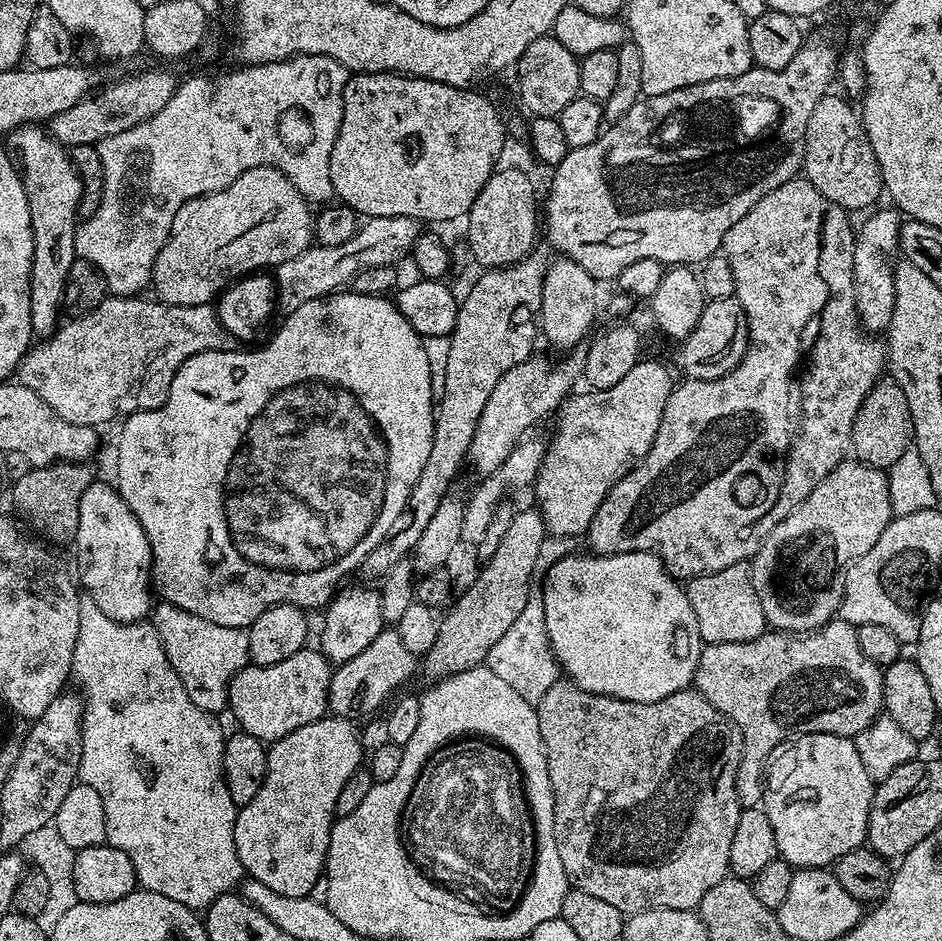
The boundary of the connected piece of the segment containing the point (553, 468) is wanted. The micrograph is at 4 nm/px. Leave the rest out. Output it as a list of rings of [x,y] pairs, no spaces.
[[[642,358],[618,382],[618,386],[610,386],[599,390],[587,390],[581,396],[572,394],[560,405],[558,417],[560,425],[556,428],[556,437],[552,444],[547,445],[544,460],[540,464],[540,473],[536,476],[534,493],[538,510],[544,515],[547,531],[553,537],[562,536],[583,537],[588,528],[594,522],[594,516],[598,514],[598,508],[613,486],[619,482],[621,476],[625,476],[639,460],[646,458],[654,438],[658,434],[658,426],[662,422],[662,412],[666,410],[666,402],[670,398],[674,387],[674,379],[668,373],[664,364],[656,360]]]

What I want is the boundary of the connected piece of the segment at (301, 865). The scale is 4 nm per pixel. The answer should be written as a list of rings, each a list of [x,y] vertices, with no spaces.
[[[325,714],[321,720],[298,726],[298,730],[275,741],[268,748],[268,769],[262,790],[236,813],[234,846],[240,865],[251,879],[270,886],[270,890],[278,890],[278,894],[286,894],[286,898],[312,896],[324,876],[324,859],[330,846],[338,794],[342,794],[346,778],[362,764],[356,727],[343,716]]]

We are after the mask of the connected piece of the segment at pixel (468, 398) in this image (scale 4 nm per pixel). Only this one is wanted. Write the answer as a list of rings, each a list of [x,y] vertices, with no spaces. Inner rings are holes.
[[[525,258],[519,264],[510,268],[494,268],[479,273],[481,276],[468,288],[468,293],[459,301],[458,322],[456,329],[448,337],[450,342],[450,355],[446,361],[446,378],[442,381],[441,390],[438,392],[438,403],[434,408],[436,421],[434,422],[434,438],[430,446],[430,458],[426,458],[426,466],[422,466],[422,474],[418,474],[418,482],[402,510],[402,514],[394,521],[392,533],[383,540],[360,563],[359,575],[364,575],[368,582],[376,582],[388,575],[394,566],[405,563],[415,553],[418,538],[422,538],[422,530],[426,530],[430,518],[434,518],[434,510],[442,502],[444,496],[449,495],[452,479],[465,463],[468,447],[474,438],[475,427],[478,426],[482,410],[489,401],[494,386],[511,367],[525,362],[537,351],[535,336],[538,336],[537,317],[542,306],[542,288],[544,286],[544,268],[536,265],[532,258]]]

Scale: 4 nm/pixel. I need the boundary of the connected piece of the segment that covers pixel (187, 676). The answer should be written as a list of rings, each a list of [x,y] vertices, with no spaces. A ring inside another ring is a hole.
[[[167,602],[157,603],[153,607],[150,620],[156,625],[156,632],[164,643],[166,658],[170,662],[170,666],[174,666],[178,678],[182,678],[182,686],[186,686],[186,694],[190,694],[190,702],[194,702],[194,706],[202,706],[204,712],[220,714],[220,711],[225,711],[228,708],[228,687],[234,674],[241,672],[250,663],[247,631],[242,628],[218,626],[206,618],[198,618]]]

